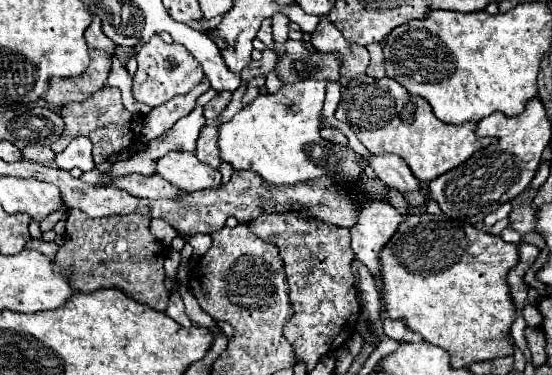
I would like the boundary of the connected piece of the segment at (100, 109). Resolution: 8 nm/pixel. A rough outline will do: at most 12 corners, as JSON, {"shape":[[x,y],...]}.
{"shape":[[105,86],[61,108],[65,130],[53,152],[71,138],[93,142],[103,164],[133,148],[143,116],[127,112],[121,90]]}

